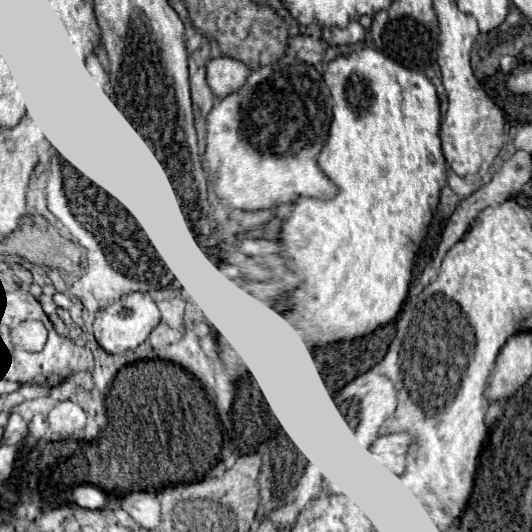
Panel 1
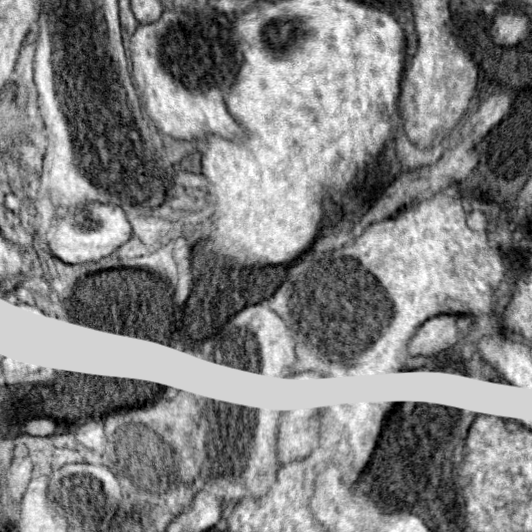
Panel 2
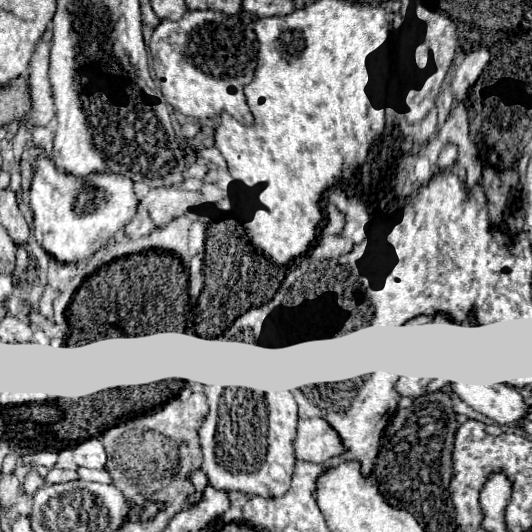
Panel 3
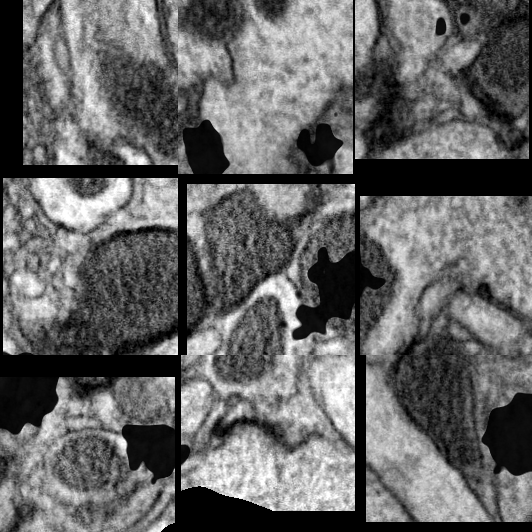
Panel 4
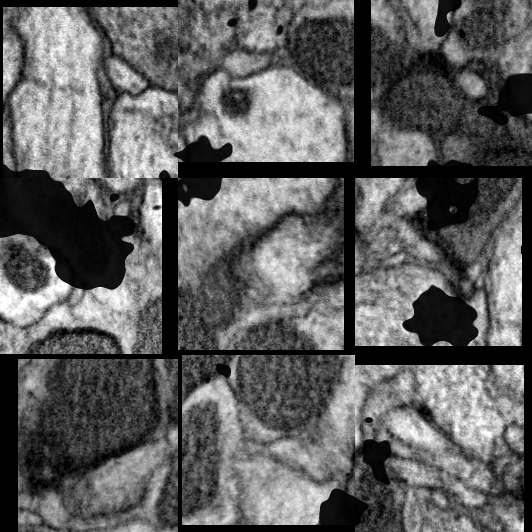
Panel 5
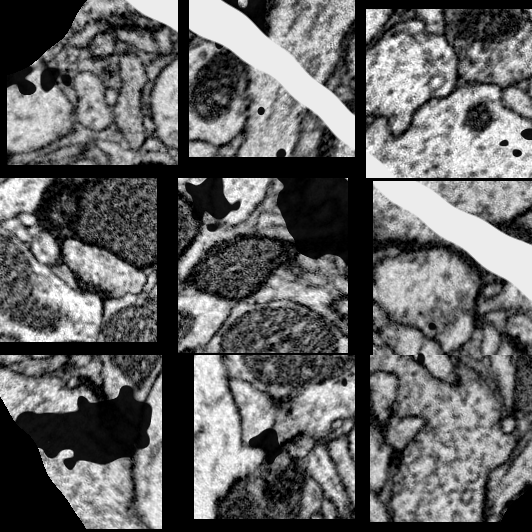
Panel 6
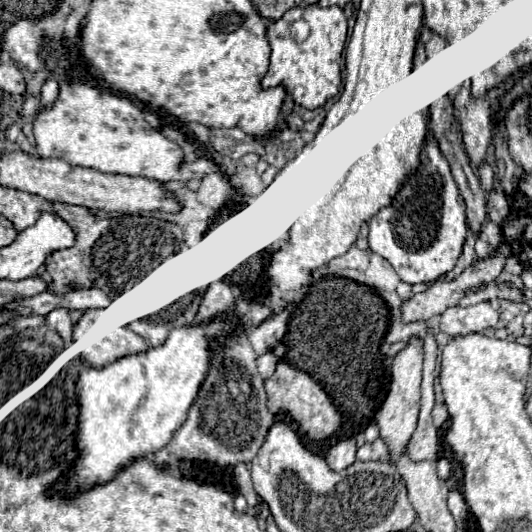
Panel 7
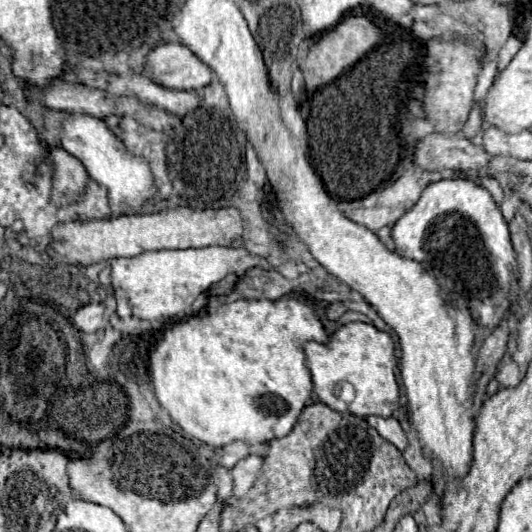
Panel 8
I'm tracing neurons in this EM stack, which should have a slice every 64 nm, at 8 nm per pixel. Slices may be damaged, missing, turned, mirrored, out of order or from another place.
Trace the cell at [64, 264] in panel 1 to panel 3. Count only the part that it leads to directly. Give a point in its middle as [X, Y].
[0, 107]

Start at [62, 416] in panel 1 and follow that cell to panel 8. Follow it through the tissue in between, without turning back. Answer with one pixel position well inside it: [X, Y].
[522, 146]

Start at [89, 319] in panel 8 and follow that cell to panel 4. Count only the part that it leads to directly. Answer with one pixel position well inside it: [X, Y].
[458, 60]

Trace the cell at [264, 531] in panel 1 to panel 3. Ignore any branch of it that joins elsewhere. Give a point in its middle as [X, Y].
[186, 524]

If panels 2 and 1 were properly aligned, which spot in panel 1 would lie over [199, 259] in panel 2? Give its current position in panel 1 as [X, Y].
[229, 354]

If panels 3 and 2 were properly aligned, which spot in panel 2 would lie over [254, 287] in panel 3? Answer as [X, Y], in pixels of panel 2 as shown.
[249, 286]

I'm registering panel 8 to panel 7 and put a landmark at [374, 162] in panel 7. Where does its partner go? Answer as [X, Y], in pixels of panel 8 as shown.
[413, 301]

